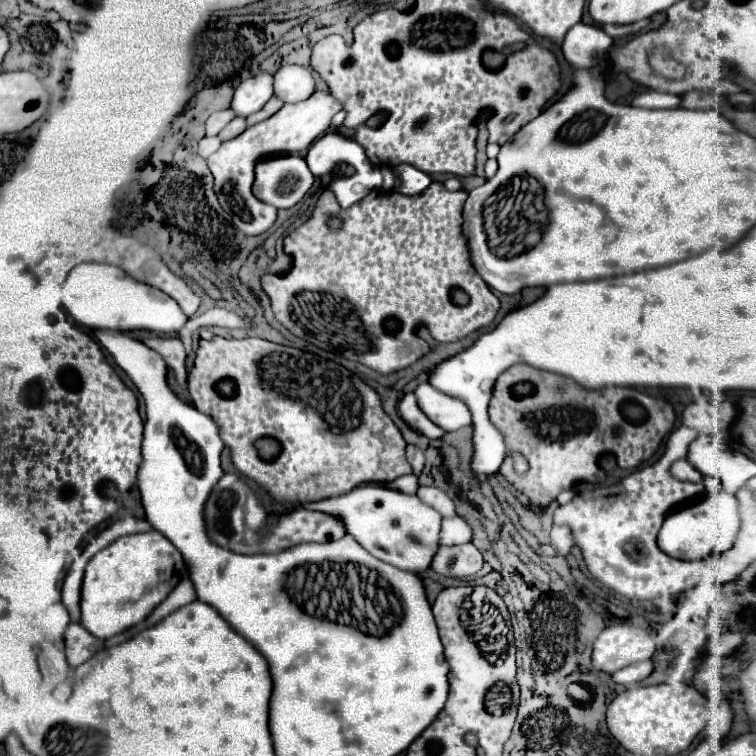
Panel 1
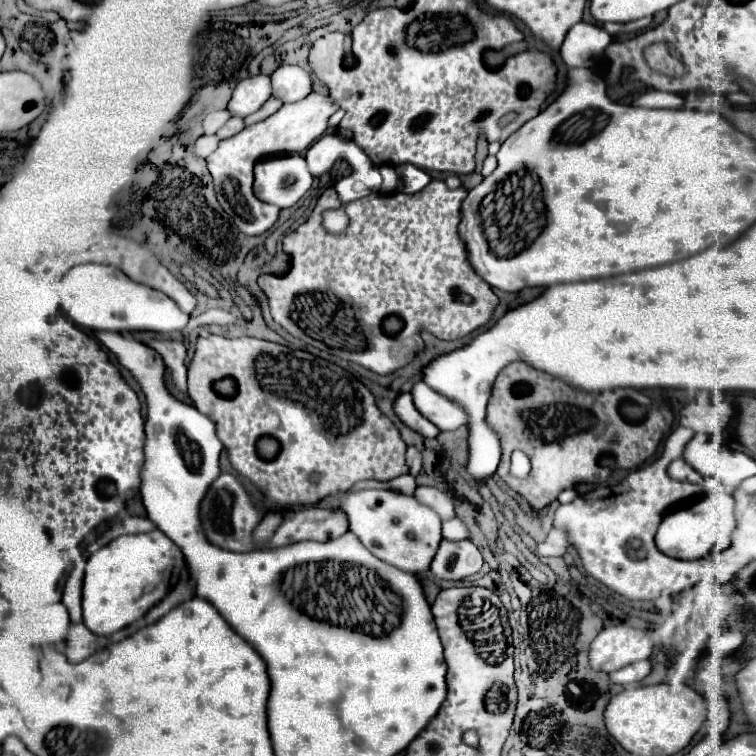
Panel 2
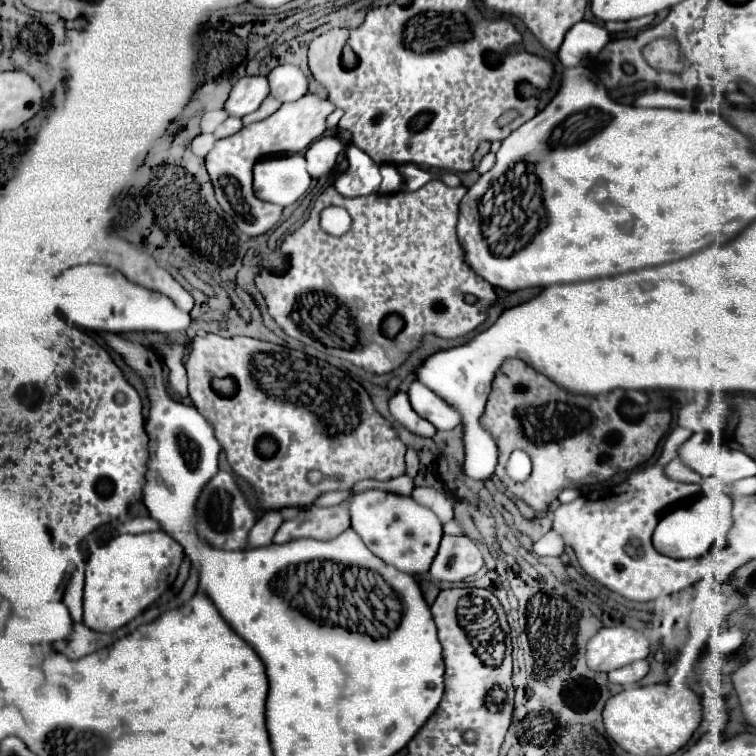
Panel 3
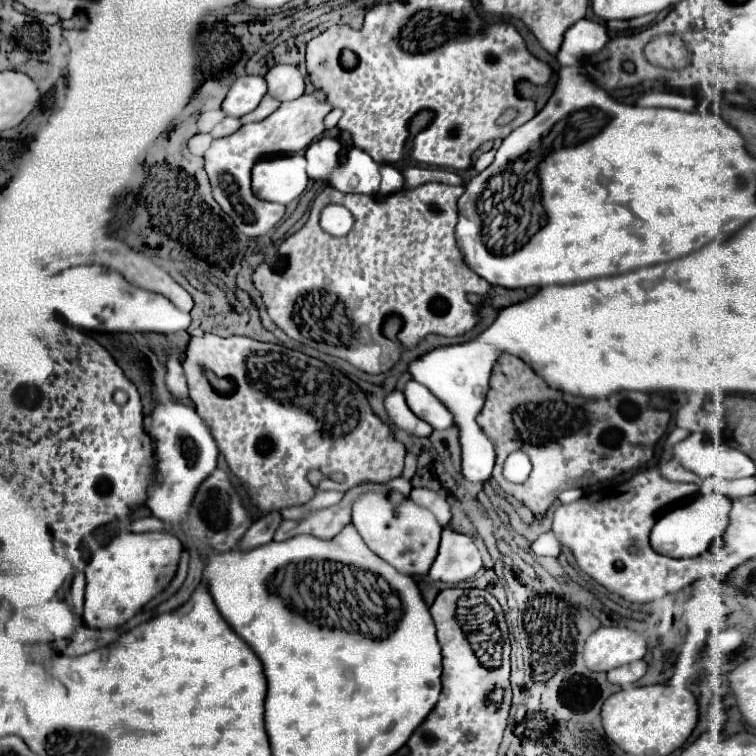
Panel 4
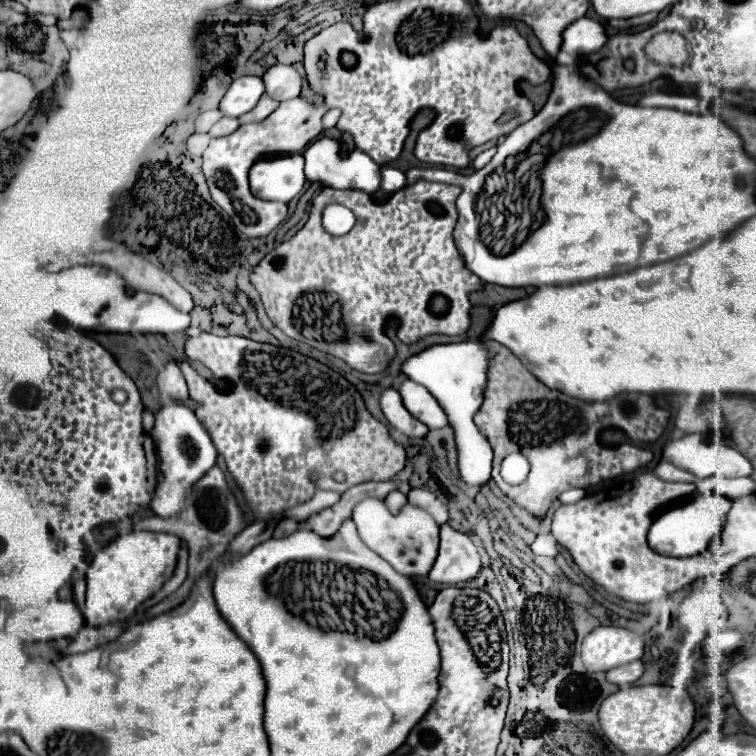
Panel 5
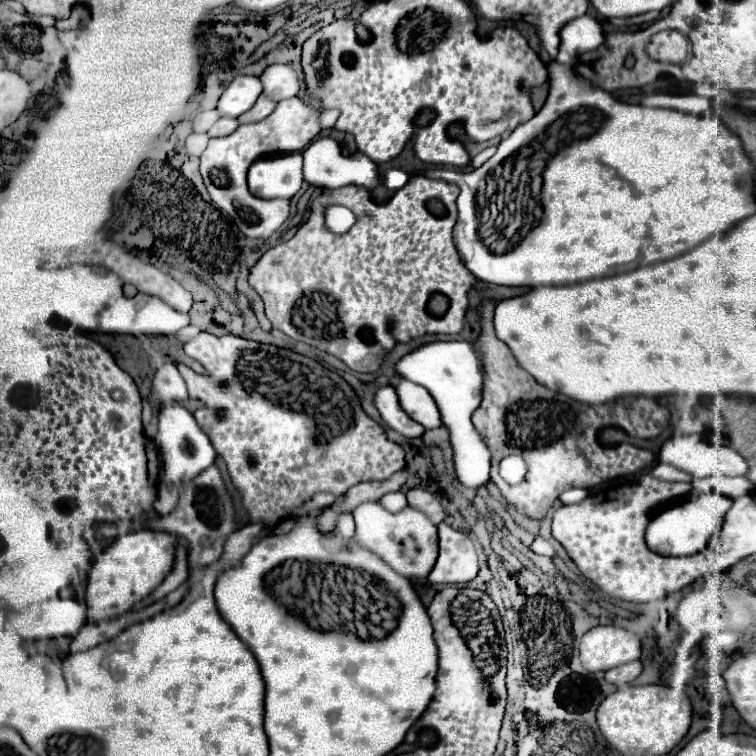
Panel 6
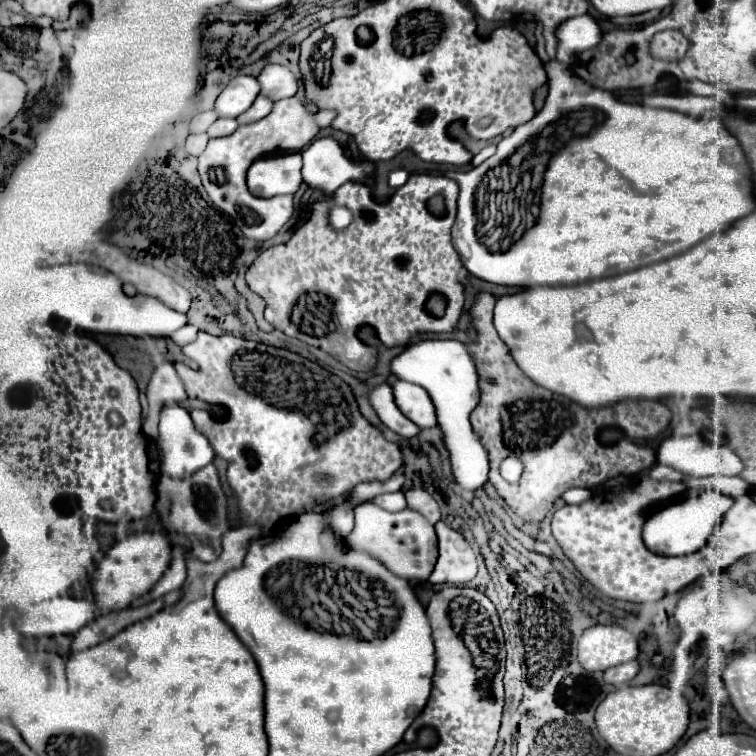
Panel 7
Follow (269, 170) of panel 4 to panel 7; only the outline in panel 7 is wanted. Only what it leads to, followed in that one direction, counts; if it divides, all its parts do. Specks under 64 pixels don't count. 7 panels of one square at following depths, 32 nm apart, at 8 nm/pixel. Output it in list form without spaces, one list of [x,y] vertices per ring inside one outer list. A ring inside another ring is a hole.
[[[300,152],[258,158],[248,170],[248,188],[258,198],[296,192],[302,184]]]

